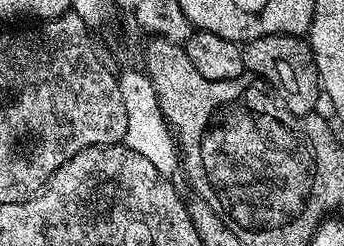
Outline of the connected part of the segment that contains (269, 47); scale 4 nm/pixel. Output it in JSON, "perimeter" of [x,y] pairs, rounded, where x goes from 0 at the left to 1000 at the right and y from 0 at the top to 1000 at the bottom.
{"perimeter":[[[770,134],[741,138],[703,191],[703,228],[715,289],[730,309],[747,313],[788,358],[808,390],[817,419],[855,467],[895,467],[916,447],[913,435],[930,407],[930,341],[924,329],[924,285],[913,260],[913,220],[901,211],[898,171],[887,154],[863,142],[776,142]]]}

